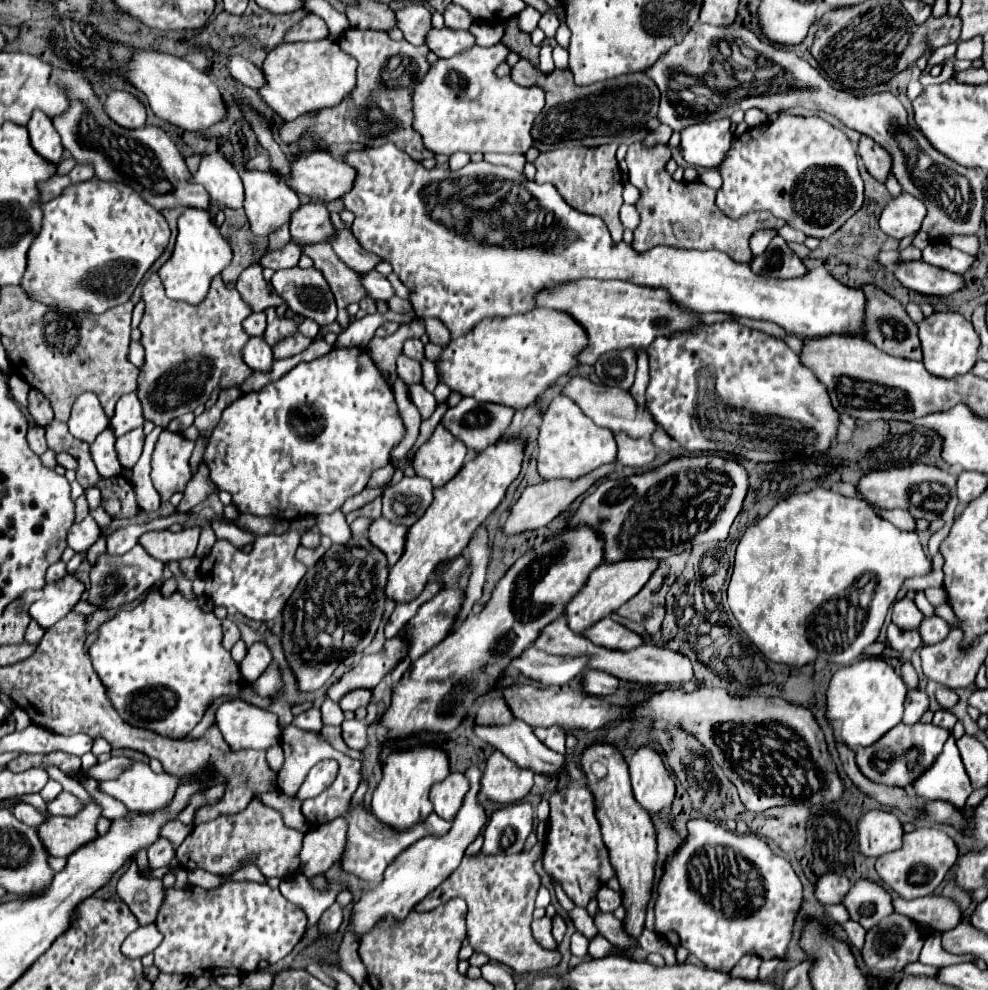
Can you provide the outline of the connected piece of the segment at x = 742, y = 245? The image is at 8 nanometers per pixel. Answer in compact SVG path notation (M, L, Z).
M634 142L628 148L626 164L628 176L634 186L640 188L642 196L636 204L640 212L640 224L634 230L634 244L638 252L646 252L654 246L666 244L674 248L688 248L688 250L720 250L728 254L736 262L750 262L750 236L760 228L782 228L786 222L774 218L770 212L752 212L744 214L738 220L732 220L716 208L716 190L708 188L702 182L686 182L674 180L666 172L666 163L670 160L668 144L644 146L642 142Z

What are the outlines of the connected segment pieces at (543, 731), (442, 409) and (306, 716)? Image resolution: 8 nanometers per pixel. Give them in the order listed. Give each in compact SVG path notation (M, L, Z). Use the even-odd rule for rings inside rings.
M552 726L552 728L534 728L538 740L542 744L546 744L548 748L552 748L554 752L560 752L560 754L566 754L566 734L562 728L558 726Z
M445 401L438 405L434 414L432 414L432 416L428 420L422 421L421 426L420 426L420 434L414 446L412 447L410 452L407 454L407 456L404 458L404 460L402 460L402 462L400 462L398 466L395 466L395 469L402 466L407 461L406 459L415 456L415 453L418 450L418 448L420 448L420 446L422 446L422 444L424 444L428 440L428 438L430 438L430 436L433 434L436 426L440 423L443 415L445 414L447 410L448 410L448 406Z
M310 708L302 714L296 716L296 724L298 728L306 728L306 730L320 730L322 728L322 720L320 720L320 710Z

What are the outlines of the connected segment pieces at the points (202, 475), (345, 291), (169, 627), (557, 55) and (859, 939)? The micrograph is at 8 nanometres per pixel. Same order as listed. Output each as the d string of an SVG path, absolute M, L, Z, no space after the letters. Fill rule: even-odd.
M200 460L196 474L192 476L192 480L188 482L186 490L184 490L184 500L178 504L178 512L190 512L194 506L198 506L200 502L204 502L210 494L216 494L218 488L216 484L210 480L210 472L208 466L204 464L204 460Z
M302 244L302 252L314 260L314 266L324 274L326 282L330 284L330 290L338 304L336 321L346 329L350 324L346 306L368 298L368 292L362 286L362 276L352 268L348 268L336 256L336 252L332 252L330 244L312 244L312 246Z
M152 592L132 612L118 612L114 618L106 620L100 626L98 640L90 646L90 656L94 670L98 672L102 684L106 686L108 696L114 708L118 710L118 714L134 726L148 728L168 738L182 738L202 720L206 708L216 698L224 698L224 696L240 698L240 694L246 688L252 688L262 698L280 694L280 690L284 688L284 680L276 662L272 662L260 674L258 680L254 682L244 680L240 672L240 664L234 662L230 652L224 650L220 644L220 636L222 636L220 624L222 622L212 612L200 610L196 602L182 598L180 592L174 592L168 598L164 598L160 592ZM158 692L170 692L170 698L158 698Z
M557 45L552 52L553 61L556 68L567 68L568 67L568 51L567 49Z
M854 920L842 924L842 928L848 932L848 942L860 950L864 946L864 940L866 940L866 930L860 928L860 924L856 924Z

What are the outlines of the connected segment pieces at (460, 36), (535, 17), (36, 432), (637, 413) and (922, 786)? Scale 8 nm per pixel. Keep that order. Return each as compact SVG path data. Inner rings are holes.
M434 28L428 34L428 42L426 44L440 58L452 58L452 56L462 54L468 48L472 48L476 44L476 38L468 30L452 30L452 28L436 30Z
M526 6L524 12L518 16L518 22L520 22L520 28L526 32L532 32L536 26L538 26L538 20L540 20L540 12L534 8L534 6Z
M30 426L28 428L28 444L36 454L46 452L46 440L44 440L44 428L40 426Z
M572 378L572 382L564 388L564 394L568 398L572 398L582 408L582 412L594 420L594 424L598 424L602 428L610 428L612 432L626 432L632 438L650 440L652 432L658 428L658 424L652 420L652 414L646 408L638 408L632 394L620 392L620 388L598 386L584 378Z
M950 736L942 754L934 760L934 764L918 776L912 784L914 792L926 800L948 800L954 806L962 808L972 794L972 784L968 774L964 772L964 764L960 760L960 752L956 748L956 740Z

